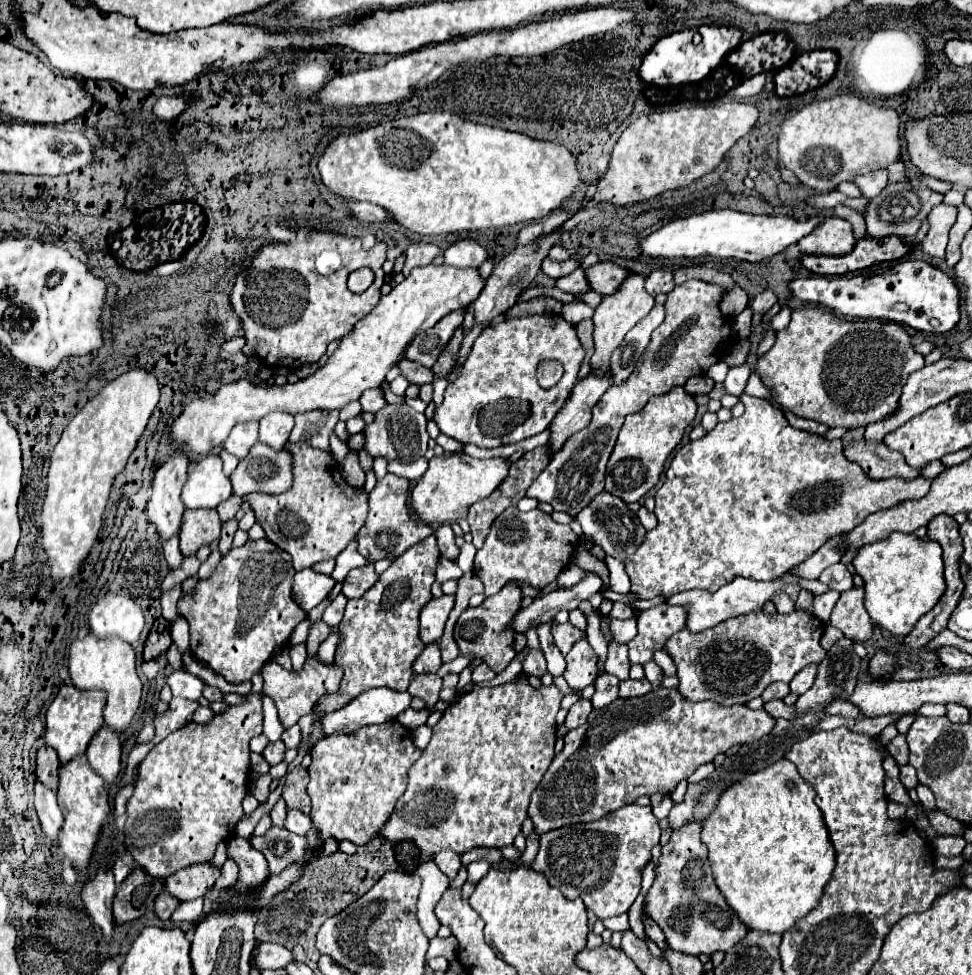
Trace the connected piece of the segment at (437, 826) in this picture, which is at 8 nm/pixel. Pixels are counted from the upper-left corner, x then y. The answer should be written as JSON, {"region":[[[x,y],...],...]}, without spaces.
{"region":[[[512,681],[512,683],[504,683],[498,687],[474,687],[470,693],[462,693],[454,703],[448,705],[448,709],[442,713],[440,721],[432,727],[432,739],[428,743],[428,747],[422,751],[422,757],[410,767],[408,771],[408,789],[406,793],[398,799],[392,817],[386,821],[386,825],[376,833],[378,837],[386,839],[386,841],[412,841],[416,843],[416,847],[424,853],[440,853],[444,849],[456,851],[458,855],[474,849],[474,847],[506,847],[514,843],[514,837],[520,833],[520,827],[526,819],[526,809],[530,803],[530,793],[536,789],[536,785],[540,783],[540,779],[544,777],[548,765],[554,759],[554,743],[556,743],[556,713],[560,711],[560,701],[562,701],[562,691],[556,685],[550,687],[540,687],[534,689],[528,685],[528,681]]]}

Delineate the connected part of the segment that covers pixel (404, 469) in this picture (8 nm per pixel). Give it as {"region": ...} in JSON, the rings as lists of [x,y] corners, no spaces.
{"region":[[[424,457],[412,461],[412,463],[400,463],[400,461],[388,461],[388,473],[394,473],[398,477],[406,477],[408,481],[416,481],[428,467],[428,461]]]}

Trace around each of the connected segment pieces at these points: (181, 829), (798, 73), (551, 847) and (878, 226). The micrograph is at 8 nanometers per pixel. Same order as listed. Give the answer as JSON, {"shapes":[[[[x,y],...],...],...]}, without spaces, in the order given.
{"shapes":[[[[248,693],[244,697],[244,703],[226,707],[222,713],[214,713],[214,717],[208,723],[202,723],[202,725],[200,723],[188,723],[188,725],[180,727],[178,731],[170,733],[164,741],[160,741],[146,755],[146,759],[140,763],[140,769],[138,769],[138,779],[134,783],[134,793],[126,803],[128,819],[126,819],[126,825],[124,825],[124,843],[126,843],[128,853],[134,857],[134,861],[144,871],[148,871],[148,875],[164,879],[164,877],[168,877],[174,871],[180,871],[184,867],[190,867],[190,865],[196,865],[196,863],[206,863],[206,861],[210,861],[214,857],[218,843],[232,837],[238,821],[242,819],[242,799],[248,795],[248,781],[250,781],[250,749],[248,749],[248,741],[254,735],[260,735],[260,733],[262,733],[262,695],[260,693]]],[[[808,51],[800,53],[788,67],[782,67],[774,75],[776,93],[780,97],[800,95],[828,83],[838,65],[836,51]]],[[[626,805],[620,807],[614,813],[608,813],[600,821],[592,823],[580,823],[580,825],[568,825],[554,831],[548,831],[540,837],[536,859],[532,861],[532,869],[538,873],[544,873],[548,883],[568,899],[582,899],[586,909],[594,911],[598,919],[622,915],[628,911],[628,907],[634,903],[634,899],[640,893],[640,873],[642,867],[650,861],[650,849],[660,841],[660,825],[658,819],[652,815],[650,807],[640,805]]],[[[910,181],[902,183],[890,183],[882,189],[880,195],[872,197],[868,203],[868,211],[864,213],[866,225],[868,225],[868,235],[870,237],[914,237],[922,225],[922,221],[928,217],[930,209],[934,205],[942,203],[942,195],[936,191],[930,191],[928,187],[914,187]]]]}

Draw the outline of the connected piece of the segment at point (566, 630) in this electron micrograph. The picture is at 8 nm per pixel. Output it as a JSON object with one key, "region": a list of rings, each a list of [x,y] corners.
{"region":[[[564,623],[564,625],[552,627],[552,637],[554,637],[554,645],[560,649],[560,653],[566,655],[570,651],[570,647],[576,643],[576,639],[584,637],[584,631],[576,629],[572,623]]]}

